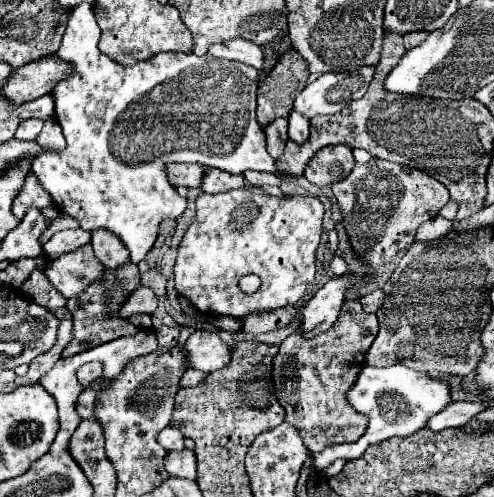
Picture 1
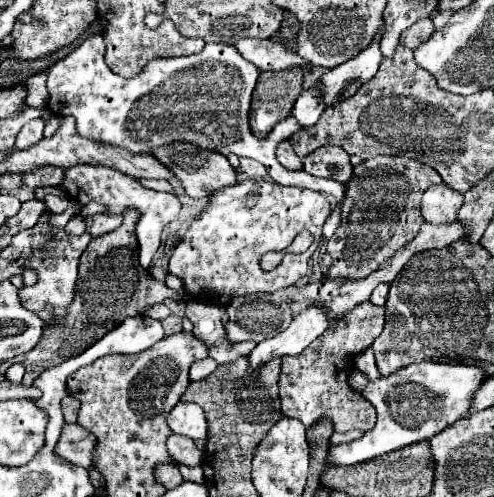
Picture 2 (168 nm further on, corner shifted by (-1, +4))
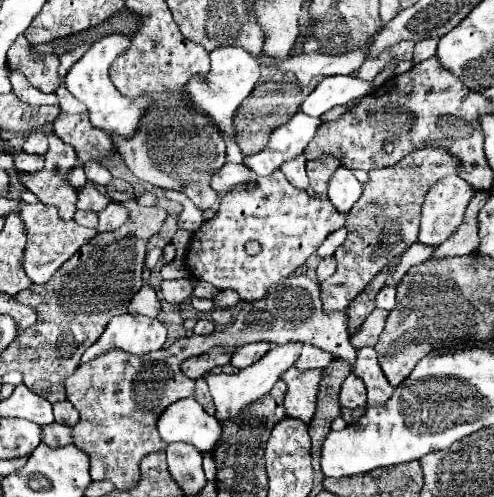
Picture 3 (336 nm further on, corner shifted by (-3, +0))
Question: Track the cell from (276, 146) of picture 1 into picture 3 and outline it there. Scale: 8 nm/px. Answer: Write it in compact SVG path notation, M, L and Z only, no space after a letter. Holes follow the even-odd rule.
M302 155L294 157L292 161L282 163L280 171L286 175L286 179L298 187L298 189L308 189L308 177L306 177L306 159Z

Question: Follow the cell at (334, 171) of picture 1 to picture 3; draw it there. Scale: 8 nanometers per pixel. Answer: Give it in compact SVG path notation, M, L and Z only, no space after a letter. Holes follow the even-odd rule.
M322 155L314 161L308 161L306 171L308 171L308 177L310 177L310 187L318 195L324 195L326 189L328 189L328 181L340 169L340 165L342 165L340 159L332 157L332 155Z

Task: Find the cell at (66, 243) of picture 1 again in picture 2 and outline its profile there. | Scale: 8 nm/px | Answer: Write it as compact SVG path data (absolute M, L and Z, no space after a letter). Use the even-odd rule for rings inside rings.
M74 215L68 225L66 225L66 231L70 231L72 235L82 235L86 231L86 221L82 215Z

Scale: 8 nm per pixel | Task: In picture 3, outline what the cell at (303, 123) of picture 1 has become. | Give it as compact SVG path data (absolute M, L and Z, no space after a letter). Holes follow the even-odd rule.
M334 75L334 77L324 77L318 87L304 99L300 105L300 111L320 119L326 111L330 111L336 105L348 103L350 99L368 93L372 89L372 83L348 77L348 75Z

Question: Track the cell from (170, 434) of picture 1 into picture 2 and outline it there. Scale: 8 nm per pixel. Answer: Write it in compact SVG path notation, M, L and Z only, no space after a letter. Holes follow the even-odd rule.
M170 435L166 441L168 453L172 457L174 463L178 465L200 465L202 461L202 451L198 451L198 447L194 445L194 441L190 437L182 437L182 435Z

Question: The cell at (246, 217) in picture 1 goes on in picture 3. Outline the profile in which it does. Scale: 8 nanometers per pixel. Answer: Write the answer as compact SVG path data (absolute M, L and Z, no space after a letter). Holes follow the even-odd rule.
M276 171L272 177L258 177L256 183L258 185L254 189L240 187L240 189L228 191L222 197L218 213L210 221L202 223L202 227L194 233L186 255L186 267L196 281L212 283L218 291L232 289L240 295L242 301L262 299L274 283L290 277L298 267L302 267L306 259L316 253L322 241L332 231L340 229L346 221L346 215L340 215L328 199L312 197L306 191L292 187L280 171ZM248 239L260 239L262 251L256 257L250 257L244 251L244 245L248 243Z

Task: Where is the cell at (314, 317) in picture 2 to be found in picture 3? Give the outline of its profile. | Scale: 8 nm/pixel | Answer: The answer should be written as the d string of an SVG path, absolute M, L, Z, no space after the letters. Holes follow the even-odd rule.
M292 341L292 343L286 343L286 345L272 345L270 351L260 361L256 361L254 365L238 371L236 375L226 375L226 373L220 373L220 375L208 373L208 375L204 375L206 383L210 387L214 405L216 405L216 419L224 421L228 417L238 417L248 403L256 401L262 395L266 395L274 387L274 383L278 381L278 377L288 367L292 367L296 363L296 359L300 357L302 347L304 347L304 343L300 343L300 341Z

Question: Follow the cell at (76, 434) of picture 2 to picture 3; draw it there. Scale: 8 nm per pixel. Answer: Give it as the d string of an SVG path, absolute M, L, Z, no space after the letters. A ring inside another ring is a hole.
M60 423L42 427L42 443L46 443L52 449L58 449L58 447L72 443L72 427L60 425Z

